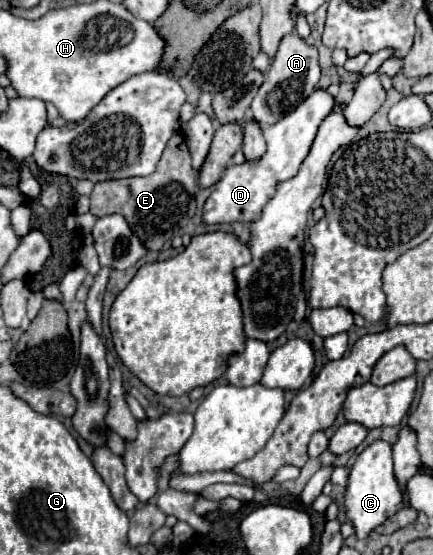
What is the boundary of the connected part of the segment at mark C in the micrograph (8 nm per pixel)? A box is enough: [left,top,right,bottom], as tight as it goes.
[344,440,402,538]

